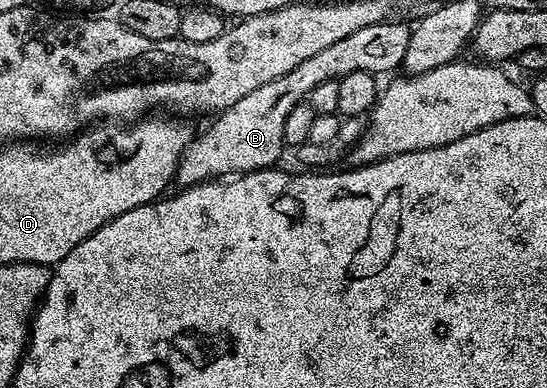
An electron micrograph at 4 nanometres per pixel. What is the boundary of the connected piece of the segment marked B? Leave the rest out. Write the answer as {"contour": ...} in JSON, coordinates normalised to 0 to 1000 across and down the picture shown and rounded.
{"contour":[[[707,57],[687,67],[665,67],[636,98],[622,98],[609,119],[585,129],[570,149],[548,160],[541,180],[483,211],[483,222],[461,232],[431,273],[417,273],[397,291],[391,309],[371,340],[364,338],[325,420],[324,472],[333,485],[349,485],[353,474],[375,474],[378,464],[419,459],[444,443],[464,443],[470,433],[497,433],[510,420],[508,410],[519,387],[519,320],[534,278],[565,250],[567,235],[594,206],[618,206],[645,183],[713,186],[735,175],[739,139],[746,129],[746,98],[751,64]]]}

